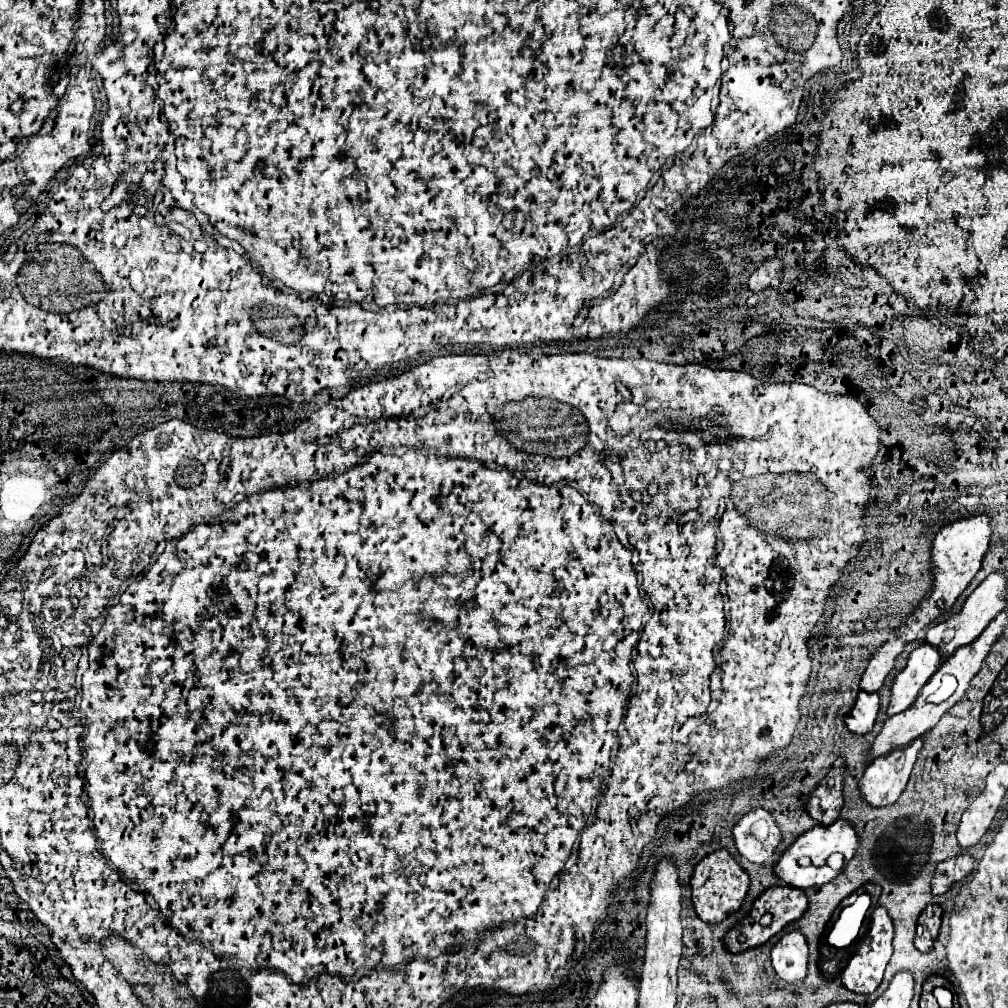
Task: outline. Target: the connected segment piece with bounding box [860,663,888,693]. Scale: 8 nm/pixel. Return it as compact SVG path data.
M870 663L862 675L862 681L860 681L860 689L866 691L866 693L876 693L882 683L884 683L884 677L888 675L888 671L870 671Z

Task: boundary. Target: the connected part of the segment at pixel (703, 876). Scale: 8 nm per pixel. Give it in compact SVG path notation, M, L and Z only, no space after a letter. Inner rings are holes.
M718 849L718 851L706 855L694 867L690 887L692 887L692 903L694 903L696 915L706 923L718 923L718 921L726 919L730 913L740 909L740 905L748 893L748 887L750 887L750 877L730 857L730 853L726 849Z

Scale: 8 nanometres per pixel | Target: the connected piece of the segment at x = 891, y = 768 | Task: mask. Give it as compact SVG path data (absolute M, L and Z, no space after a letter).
M922 739L914 741L904 749L896 749L896 753L878 757L874 765L868 765L862 779L858 781L862 801L870 807L886 807L898 801L908 783L920 749Z

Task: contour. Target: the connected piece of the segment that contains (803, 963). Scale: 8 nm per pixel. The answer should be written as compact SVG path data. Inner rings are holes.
M800 931L784 933L772 947L772 967L786 983L802 981L808 967L808 943Z

